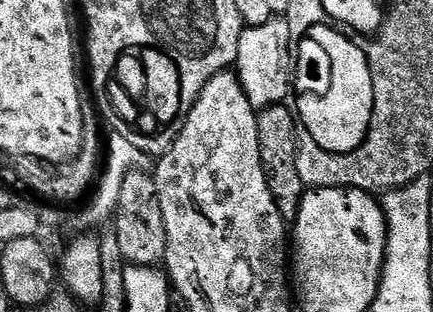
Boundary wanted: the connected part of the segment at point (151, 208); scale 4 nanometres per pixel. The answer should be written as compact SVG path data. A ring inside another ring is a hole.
M139 168L131 169L124 180L124 188L120 188L120 200L118 201L118 212L113 219L112 227L118 233L118 250L127 259L127 263L148 266L158 264L165 259L168 248L168 228L164 224L164 208L160 204L160 192L158 191L158 180L153 173L145 174Z

